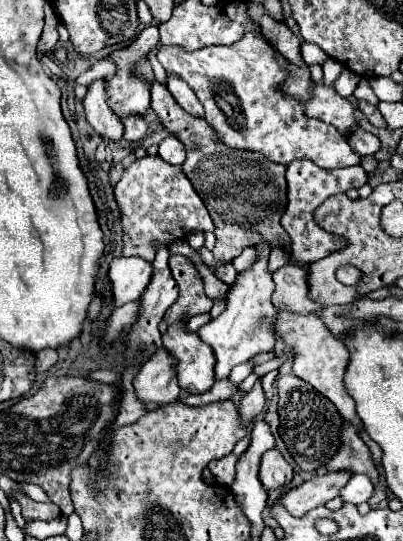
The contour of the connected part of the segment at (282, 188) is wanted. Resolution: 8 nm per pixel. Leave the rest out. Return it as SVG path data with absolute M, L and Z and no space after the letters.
M138 62L134 74L148 82L152 94L152 108L158 112L162 126L174 134L186 148L186 160L182 164L184 174L190 178L198 196L206 202L206 208L214 220L216 246L212 254L218 260L236 258L246 246L268 240L272 246L288 246L290 238L280 226L280 216L286 208L286 166L264 160L256 152L232 150L218 142L216 132L202 120L192 118L180 110L180 104L174 102L172 94L160 84L152 72L150 62Z

